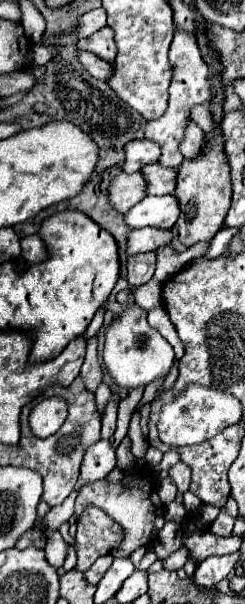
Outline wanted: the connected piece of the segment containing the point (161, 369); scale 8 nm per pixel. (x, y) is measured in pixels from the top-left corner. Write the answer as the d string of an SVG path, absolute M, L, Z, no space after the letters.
M136 305L124 311L124 315L114 321L108 331L106 331L106 341L104 341L104 365L106 371L110 373L112 381L126 389L134 391L138 387L148 387L156 379L164 377L168 369L172 367L174 361L174 351L170 343L148 325L146 321L146 311L138 309Z

